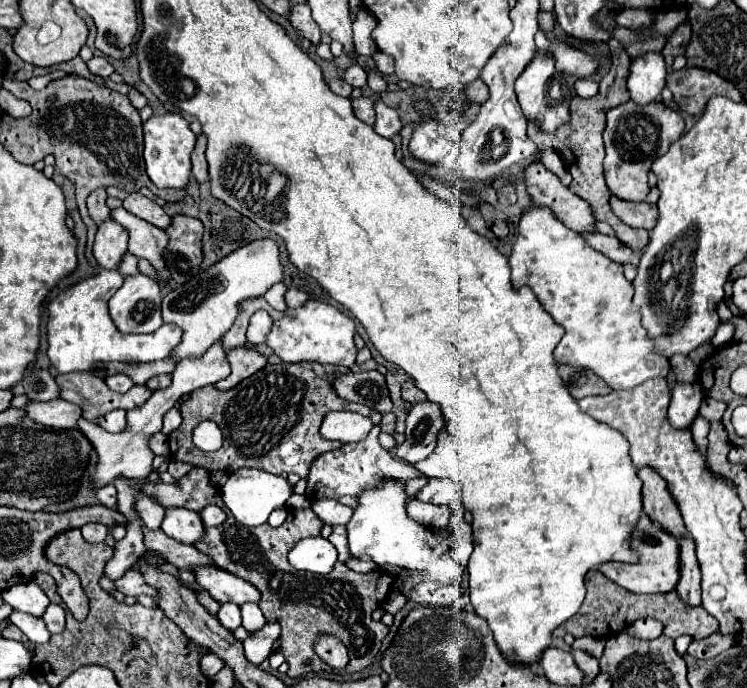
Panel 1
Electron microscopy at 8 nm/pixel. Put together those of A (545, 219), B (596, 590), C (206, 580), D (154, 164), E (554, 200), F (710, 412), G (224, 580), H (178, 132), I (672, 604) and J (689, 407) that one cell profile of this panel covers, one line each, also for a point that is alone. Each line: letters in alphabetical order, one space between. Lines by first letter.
A
B I
C G
D H
E
F
J

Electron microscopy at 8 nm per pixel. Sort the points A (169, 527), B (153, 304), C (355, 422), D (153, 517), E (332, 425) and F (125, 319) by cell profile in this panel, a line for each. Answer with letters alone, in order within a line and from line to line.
A
B F
C E
D

